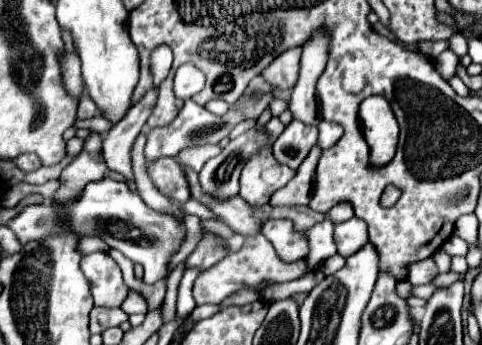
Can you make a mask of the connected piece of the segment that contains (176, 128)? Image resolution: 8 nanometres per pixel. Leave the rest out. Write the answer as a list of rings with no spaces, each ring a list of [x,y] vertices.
[[[263,96],[259,100],[243,100],[243,112],[233,112],[229,110],[225,116],[215,116],[209,110],[205,110],[203,106],[197,106],[193,100],[187,100],[185,106],[181,108],[179,116],[163,128],[151,128],[147,132],[147,146],[145,146],[145,158],[147,162],[151,162],[153,158],[161,158],[161,156],[177,156],[181,148],[187,146],[197,146],[197,144],[217,144],[221,138],[225,138],[229,134],[229,130],[241,122],[243,118],[259,118],[259,114],[267,108],[267,104],[271,102],[271,96]]]

